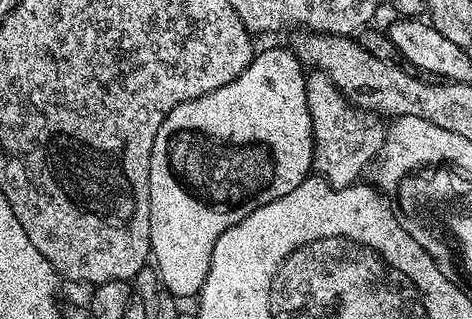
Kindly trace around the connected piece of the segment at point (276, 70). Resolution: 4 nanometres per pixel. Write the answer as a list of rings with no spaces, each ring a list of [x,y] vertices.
[[[267,49],[256,52],[251,65],[233,83],[221,87],[212,93],[201,95],[192,101],[183,101],[161,123],[157,131],[157,139],[153,143],[153,155],[149,163],[149,227],[151,228],[151,257],[154,268],[158,272],[158,277],[162,288],[170,296],[176,299],[182,297],[194,298],[203,290],[205,275],[209,275],[209,263],[213,255],[213,247],[217,239],[229,227],[241,223],[245,215],[257,211],[265,203],[273,203],[273,199],[281,199],[289,195],[289,191],[296,189],[305,178],[312,176],[313,162],[315,160],[315,140],[313,139],[313,123],[309,115],[309,103],[307,102],[307,92],[305,91],[305,79],[307,73],[305,66],[295,58],[294,52],[287,49]]]

